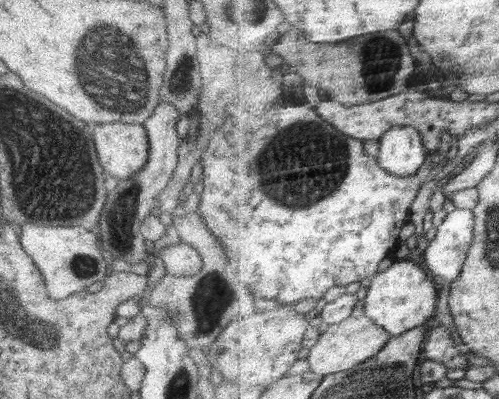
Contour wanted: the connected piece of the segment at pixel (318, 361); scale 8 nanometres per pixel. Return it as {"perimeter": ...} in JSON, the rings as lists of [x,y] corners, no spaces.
{"perimeter":[[[366,314],[361,317],[348,317],[346,321],[338,324],[328,325],[321,336],[318,345],[311,349],[309,357],[311,370],[319,374],[326,374],[326,377],[332,374],[342,373],[345,370],[352,370],[358,364],[370,361],[377,357],[385,347],[392,341],[393,334],[374,322]]]}

